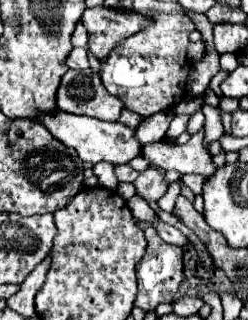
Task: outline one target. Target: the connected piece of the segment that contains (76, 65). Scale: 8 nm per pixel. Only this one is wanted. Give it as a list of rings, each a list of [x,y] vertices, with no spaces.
[[[72,48],[72,52],[66,58],[68,68],[74,68],[74,70],[88,68],[88,56],[86,56],[86,52],[88,52],[86,48]]]

